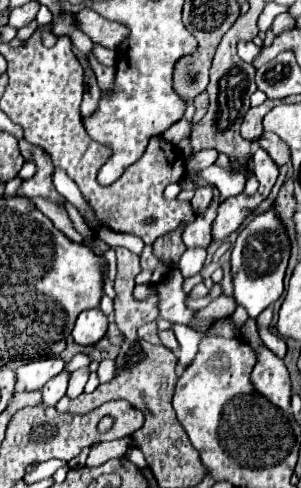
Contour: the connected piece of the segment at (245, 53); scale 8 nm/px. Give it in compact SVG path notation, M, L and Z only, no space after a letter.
M246 40L238 42L238 56L240 56L240 60L252 62L258 52L260 52L260 48L254 42L246 42Z

